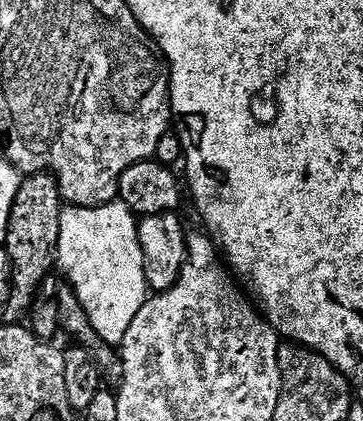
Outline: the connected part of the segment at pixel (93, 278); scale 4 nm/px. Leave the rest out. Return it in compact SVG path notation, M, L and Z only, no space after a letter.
M113 201L100 207L80 207L80 277L70 275L66 281L87 314L93 334L110 343L123 340L134 317L140 309L147 306L146 297L150 295L145 277L143 251L139 243L138 221L128 206Z

